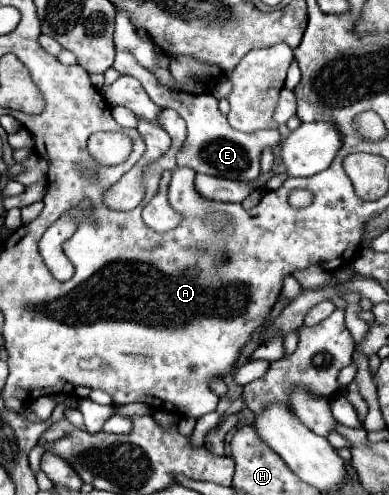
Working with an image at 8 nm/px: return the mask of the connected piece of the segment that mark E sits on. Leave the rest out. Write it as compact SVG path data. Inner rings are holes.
M116 50L116 60L112 64L112 68L116 68L120 74L130 74L134 78L138 78L144 86L144 90L148 92L148 96L160 106L160 108L174 108L188 126L188 136L186 142L182 146L182 150L178 152L178 166L186 166L192 168L200 174L212 174L212 176L220 176L220 178L228 178L228 180L246 180L252 182L260 176L260 156L264 150L272 150L280 144L280 134L278 130L260 130L260 132L252 132L252 134L244 134L234 130L226 116L218 110L218 100L212 94L202 94L202 96L192 96L186 92L172 92L164 86L160 86L156 82L156 78L142 66L138 66L138 62L126 52L126 50Z

